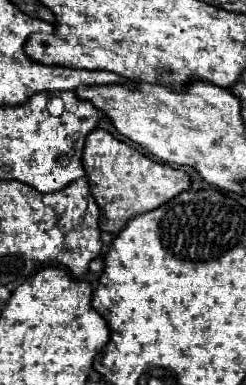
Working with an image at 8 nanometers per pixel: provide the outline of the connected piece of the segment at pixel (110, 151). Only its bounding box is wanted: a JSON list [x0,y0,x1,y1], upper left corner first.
[81,130,191,234]

